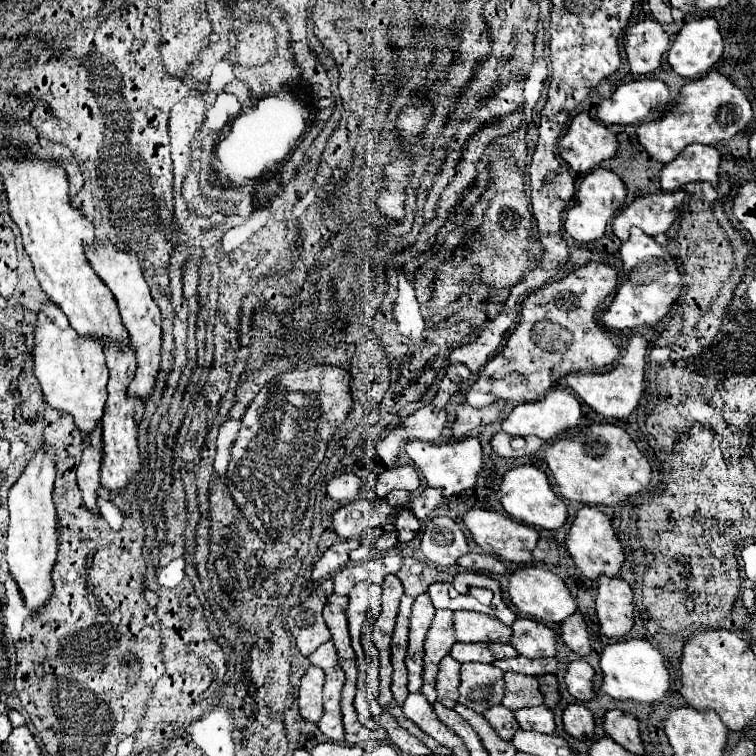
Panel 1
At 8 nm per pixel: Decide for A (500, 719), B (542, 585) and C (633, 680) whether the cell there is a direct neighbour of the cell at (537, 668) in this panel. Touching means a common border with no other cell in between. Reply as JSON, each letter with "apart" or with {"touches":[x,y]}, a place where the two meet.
{"A":"apart","B":"apart","C":"apart"}

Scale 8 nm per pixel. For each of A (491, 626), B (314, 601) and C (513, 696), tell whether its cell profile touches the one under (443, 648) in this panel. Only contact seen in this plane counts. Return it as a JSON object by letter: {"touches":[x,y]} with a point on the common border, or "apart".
{"A":{"touches":[453,627]},"B":"apart","C":"apart"}

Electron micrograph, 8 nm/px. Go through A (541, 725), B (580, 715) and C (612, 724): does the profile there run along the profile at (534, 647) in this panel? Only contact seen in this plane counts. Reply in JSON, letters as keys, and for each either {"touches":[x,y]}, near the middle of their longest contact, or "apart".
{"A":"apart","B":"apart","C":"apart"}

